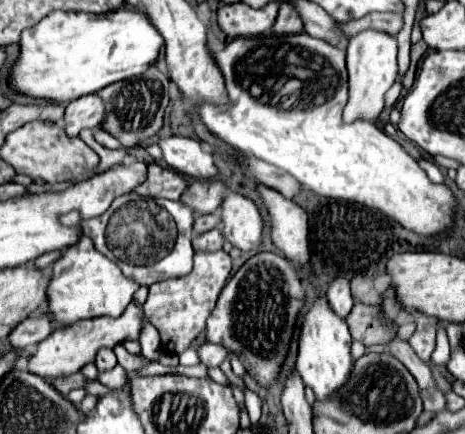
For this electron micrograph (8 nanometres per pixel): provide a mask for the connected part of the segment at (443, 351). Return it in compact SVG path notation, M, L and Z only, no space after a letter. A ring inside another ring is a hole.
M439 330L439 334L437 334L437 348L431 354L431 362L441 366L441 368L445 368L447 360L449 360L449 340L447 340L445 330Z

